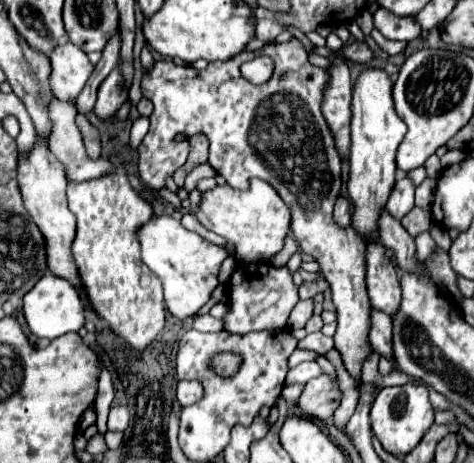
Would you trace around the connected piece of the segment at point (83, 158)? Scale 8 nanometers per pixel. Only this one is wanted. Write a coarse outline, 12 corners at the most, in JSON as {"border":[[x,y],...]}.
{"border":[[52,101],[50,151],[72,181],[114,169],[90,159],[70,103]]}

